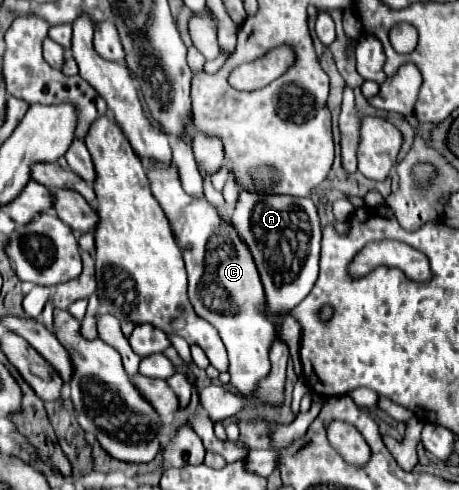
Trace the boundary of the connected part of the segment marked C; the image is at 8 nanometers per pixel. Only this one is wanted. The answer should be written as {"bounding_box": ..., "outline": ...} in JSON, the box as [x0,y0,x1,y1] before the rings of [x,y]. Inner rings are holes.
{"bounding_box":[147,162,275,396],"outline":[[[149,162],[147,176],[153,196],[165,210],[165,216],[175,234],[175,242],[181,248],[189,278],[187,294],[195,308],[195,314],[217,328],[229,352],[231,386],[241,396],[251,396],[257,380],[269,374],[269,350],[271,340],[275,340],[273,324],[259,310],[259,304],[265,302],[265,294],[255,262],[233,226],[225,224],[219,218],[217,210],[205,198],[197,200],[183,192],[175,164],[165,166]]]}

